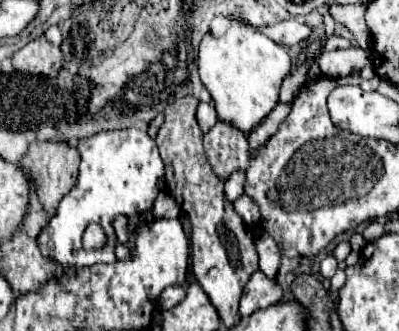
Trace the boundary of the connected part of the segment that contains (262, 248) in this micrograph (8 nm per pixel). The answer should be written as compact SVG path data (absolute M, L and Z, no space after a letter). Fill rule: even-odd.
M264 233L264 235L256 237L254 245L256 245L256 253L260 257L260 269L268 277L276 277L278 265L280 265L280 251L278 251L278 245L274 243L274 239Z

